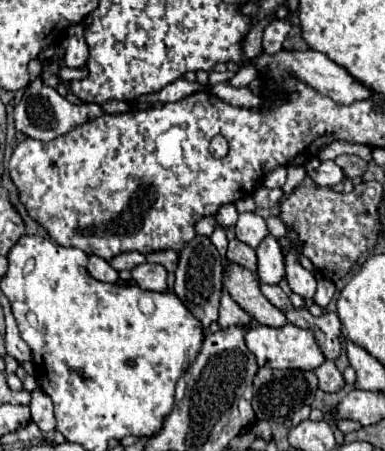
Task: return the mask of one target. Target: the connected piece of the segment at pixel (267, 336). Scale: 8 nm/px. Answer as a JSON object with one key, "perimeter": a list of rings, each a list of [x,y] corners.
{"perimeter":[[[292,323],[274,329],[274,327],[252,327],[246,331],[244,335],[244,343],[250,349],[250,353],[256,357],[256,363],[260,367],[272,367],[272,369],[302,369],[302,371],[312,371],[316,367],[320,367],[326,359],[322,355],[322,351],[318,349],[312,331],[300,329]]]}

